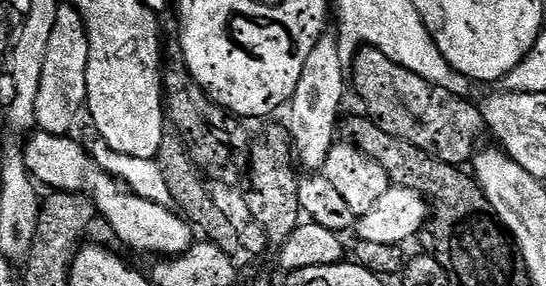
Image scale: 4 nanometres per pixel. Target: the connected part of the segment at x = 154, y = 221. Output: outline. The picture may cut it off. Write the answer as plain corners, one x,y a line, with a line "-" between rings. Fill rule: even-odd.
34,131
29,134
24,145
26,155
26,166
39,186
51,185
49,188
63,193
81,193
83,197
89,197
94,202
97,216
102,217
110,224
110,229
130,249
138,253
158,253
159,258
177,257
188,252
190,246
195,244
196,236
192,225
182,215
179,215
173,208
166,208
160,203
150,202
141,198
125,184
113,177
108,171
102,170
91,157
91,150
80,142
73,141
73,136
51,137
49,133

